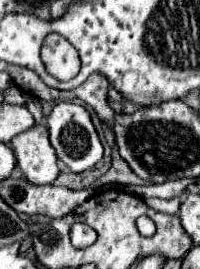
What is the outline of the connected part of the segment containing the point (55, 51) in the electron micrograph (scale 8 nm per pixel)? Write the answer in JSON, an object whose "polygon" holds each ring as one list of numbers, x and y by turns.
{"polygon":[[53,33,46,37,41,55,47,71,60,81,74,78,80,70,80,59,75,48,63,37]]}

